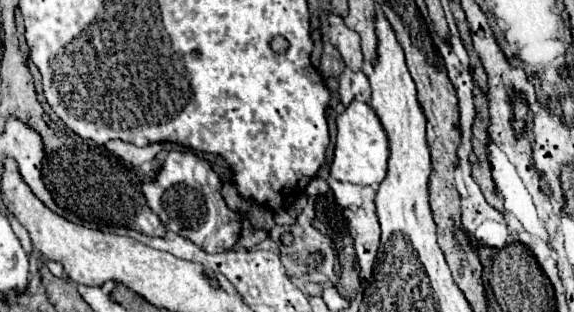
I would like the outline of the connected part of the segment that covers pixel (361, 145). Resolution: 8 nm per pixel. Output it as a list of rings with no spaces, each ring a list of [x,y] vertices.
[[[352,101],[338,117],[338,137],[334,159],[330,165],[330,175],[338,181],[354,183],[354,185],[378,185],[386,177],[388,169],[388,139],[386,133],[374,113],[374,109],[366,103]]]

